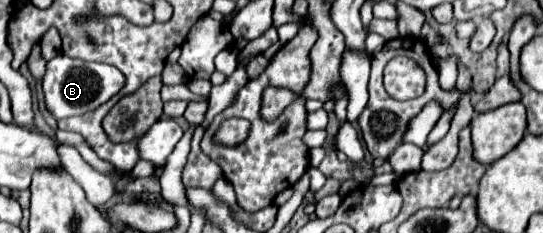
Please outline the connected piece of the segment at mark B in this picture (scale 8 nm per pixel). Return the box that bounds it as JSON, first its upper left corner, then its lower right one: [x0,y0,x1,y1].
[43,54,123,118]

